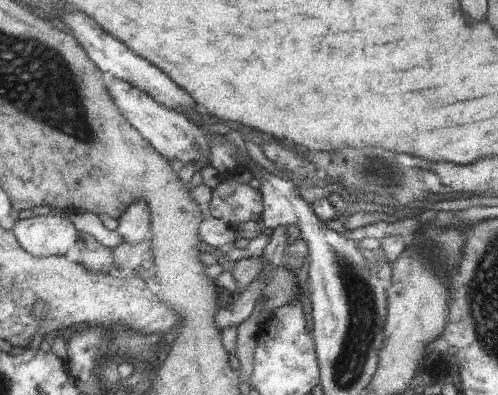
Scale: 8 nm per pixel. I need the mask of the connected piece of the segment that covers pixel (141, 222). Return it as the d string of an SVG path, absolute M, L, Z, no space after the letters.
M138 201L128 207L128 211L119 219L117 231L128 243L144 243L152 237L152 215L148 201Z

